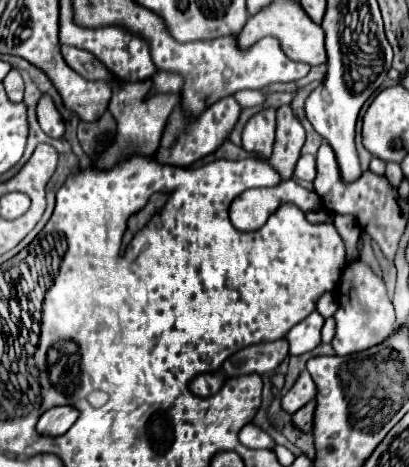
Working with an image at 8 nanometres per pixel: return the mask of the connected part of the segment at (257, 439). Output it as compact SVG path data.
M247 424L241 432L239 432L239 442L243 444L243 446L247 446L247 448L253 448L253 450L257 450L257 448L273 448L275 446L275 442L273 442L273 438L261 428L261 426L257 426L257 424Z

